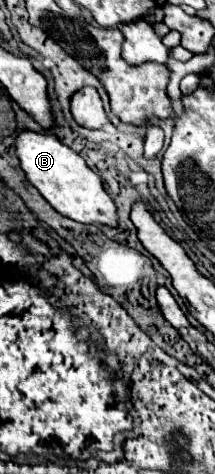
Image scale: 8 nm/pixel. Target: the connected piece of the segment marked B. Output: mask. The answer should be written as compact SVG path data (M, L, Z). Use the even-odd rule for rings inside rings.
M24 131L16 137L16 151L28 181L40 191L40 195L64 217L82 225L106 225L118 227L118 209L112 197L104 191L102 179L94 173L86 161L58 141L52 133Z

